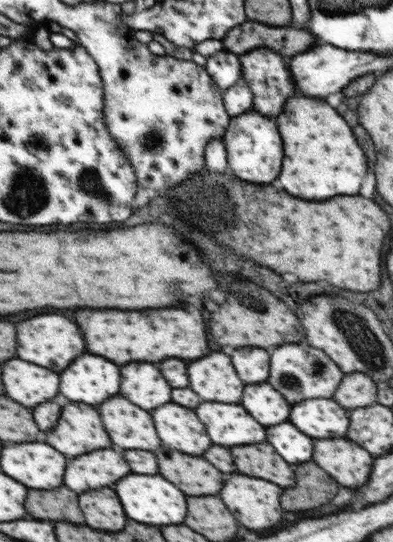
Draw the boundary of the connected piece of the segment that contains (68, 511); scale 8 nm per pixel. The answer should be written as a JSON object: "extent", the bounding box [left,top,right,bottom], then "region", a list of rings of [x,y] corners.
{"extent":[28,486,84,524],"region":[[[60,486],[60,490],[32,490],[32,494],[28,494],[28,514],[40,520],[84,524],[84,516],[78,508],[78,494],[66,486]]]}

